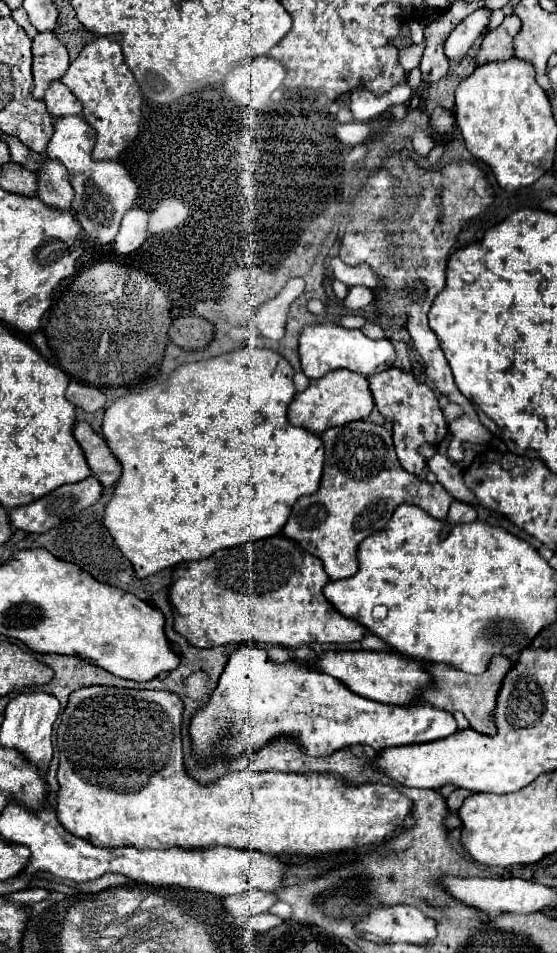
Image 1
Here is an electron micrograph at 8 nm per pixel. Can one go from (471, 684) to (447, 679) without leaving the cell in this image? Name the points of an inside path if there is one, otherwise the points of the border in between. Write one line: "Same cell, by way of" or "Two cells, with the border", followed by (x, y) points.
Same cell, by way of (459, 679)

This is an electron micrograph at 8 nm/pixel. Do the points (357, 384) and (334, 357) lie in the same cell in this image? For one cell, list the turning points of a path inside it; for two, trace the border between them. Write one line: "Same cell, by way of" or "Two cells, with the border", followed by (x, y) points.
Two cells, with the border (310, 380), (319, 379), (319, 377), (323, 377), (323, 375), (331, 371), (341, 369), (360, 373), (367, 378)

